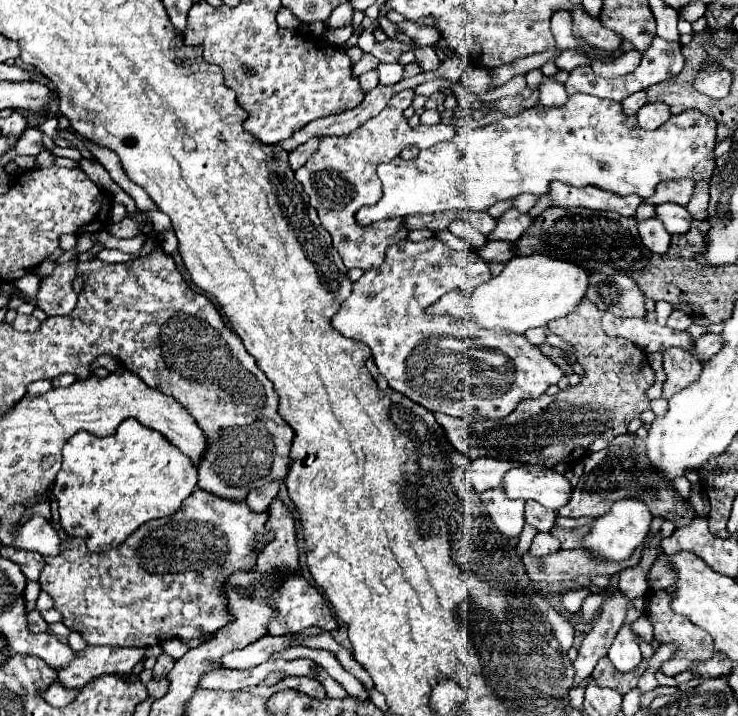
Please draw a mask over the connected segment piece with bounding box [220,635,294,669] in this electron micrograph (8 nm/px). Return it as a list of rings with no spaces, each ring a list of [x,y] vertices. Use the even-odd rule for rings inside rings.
[[[286,635],[286,637],[262,637],[258,639],[256,643],[250,643],[248,647],[244,649],[236,649],[236,651],[230,651],[228,655],[224,655],[220,659],[222,667],[228,667],[228,669],[250,669],[250,667],[256,667],[258,663],[264,663],[270,659],[272,653],[280,653],[284,649],[290,647],[290,641],[294,637]],[[230,661],[236,661],[238,663],[230,663]],[[248,661],[258,661],[258,663],[248,663]]]

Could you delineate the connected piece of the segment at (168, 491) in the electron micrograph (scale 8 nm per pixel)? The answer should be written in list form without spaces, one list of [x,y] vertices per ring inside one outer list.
[[[136,419],[122,421],[114,435],[104,439],[94,437],[86,431],[78,431],[62,451],[62,469],[56,475],[52,493],[58,499],[58,513],[62,529],[70,537],[82,537],[90,553],[104,553],[118,547],[132,531],[140,525],[174,515],[182,501],[196,489],[198,471],[192,461],[180,453],[172,443],[168,443],[160,433],[140,425]]]

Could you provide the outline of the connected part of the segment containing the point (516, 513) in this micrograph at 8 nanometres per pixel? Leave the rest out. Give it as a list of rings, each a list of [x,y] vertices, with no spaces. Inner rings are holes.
[[[502,487],[488,489],[480,495],[482,503],[488,507],[492,521],[506,537],[520,535],[524,527],[524,501],[508,499]]]

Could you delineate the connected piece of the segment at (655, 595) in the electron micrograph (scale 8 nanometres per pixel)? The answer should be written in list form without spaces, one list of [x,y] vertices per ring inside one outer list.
[[[670,587],[670,589],[656,589],[656,591],[648,591],[644,601],[646,601],[646,619],[652,623],[654,627],[654,639],[658,643],[674,643],[676,645],[676,653],[662,663],[660,671],[668,677],[674,677],[674,675],[680,675],[688,669],[694,667],[694,663],[698,661],[706,661],[712,657],[714,653],[714,645],[712,645],[712,637],[706,633],[706,631],[700,631],[696,625],[692,625],[688,621],[688,617],[684,615],[676,615],[671,609],[670,603],[672,603],[672,593],[676,593],[676,587]]]

